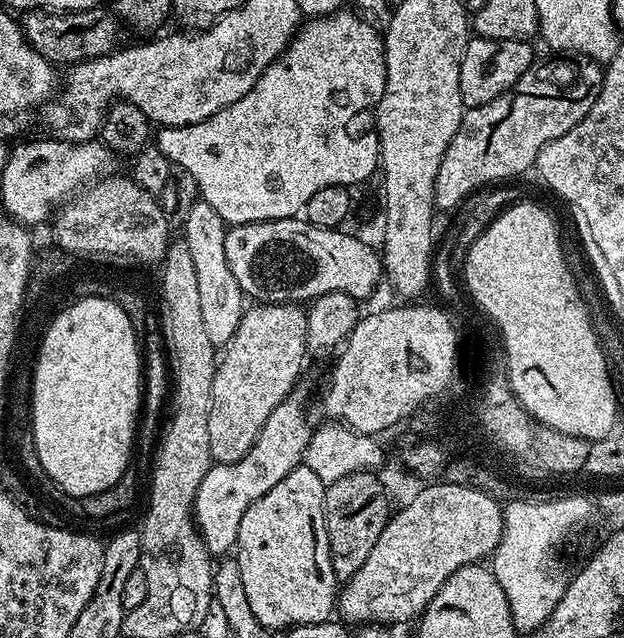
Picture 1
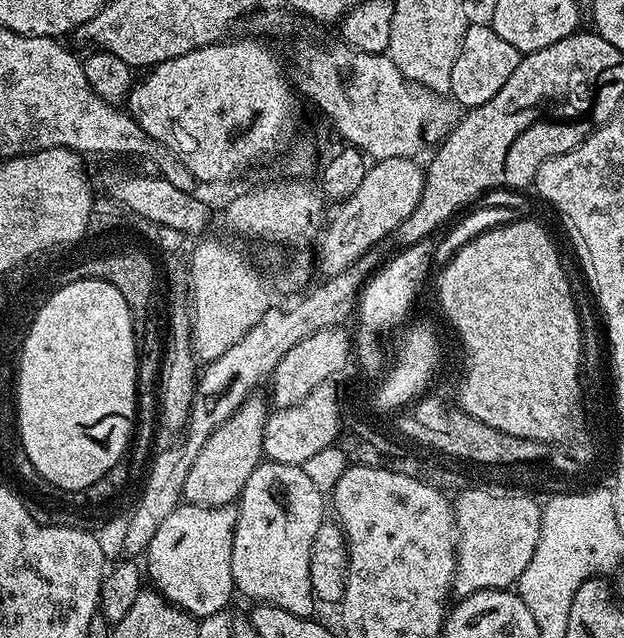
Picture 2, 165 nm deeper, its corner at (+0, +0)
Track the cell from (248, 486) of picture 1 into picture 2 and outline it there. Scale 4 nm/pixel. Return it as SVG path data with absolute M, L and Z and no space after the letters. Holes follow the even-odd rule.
M181 502L177 505L176 509L169 515L166 520L158 526L158 530L155 531L154 538L151 539L150 544L146 551L146 557L148 557L148 568L146 564L146 576L153 580L155 587L158 589L160 595L165 596L172 604L175 604L177 608L180 608L183 612L189 612L191 616L197 618L203 618L210 614L218 614L225 611L231 602L232 596L234 597L234 585L232 582L232 547L234 546L234 530L236 529L236 508L232 506L225 506L222 508L203 508L197 504L190 504L187 502Z

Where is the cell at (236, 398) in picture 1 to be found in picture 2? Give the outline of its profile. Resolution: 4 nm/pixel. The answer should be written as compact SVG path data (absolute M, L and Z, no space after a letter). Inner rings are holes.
M260 394L249 396L233 416L226 418L226 422L222 422L222 426L218 426L206 438L206 444L202 446L186 476L183 499L187 503L203 508L222 508L239 501L240 492L246 486L246 478L254 474L264 456L264 427L270 415L269 401L265 397L264 400Z

